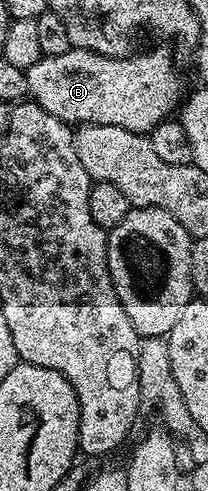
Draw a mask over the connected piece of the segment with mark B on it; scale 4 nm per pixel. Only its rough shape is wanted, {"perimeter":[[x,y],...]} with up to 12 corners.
{"perimeter":[[77,49],[24,72],[71,125],[148,133],[183,94],[162,55]]}

